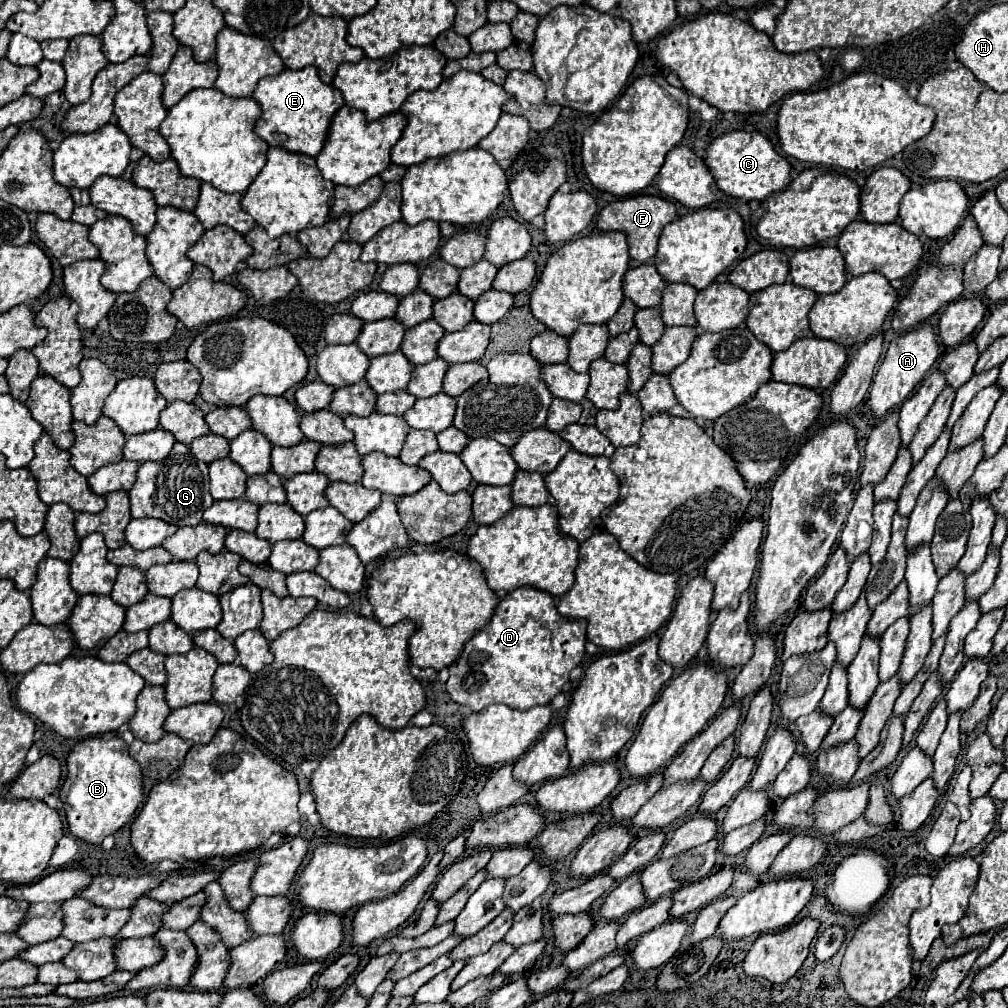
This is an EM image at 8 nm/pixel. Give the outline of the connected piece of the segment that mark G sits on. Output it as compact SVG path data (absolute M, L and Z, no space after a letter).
M175 442L167 458L145 462L139 466L137 482L129 490L129 500L131 500L133 518L159 518L179 528L197 526L201 524L201 516L205 508L213 504L213 496L209 492L207 464L197 460L187 444Z

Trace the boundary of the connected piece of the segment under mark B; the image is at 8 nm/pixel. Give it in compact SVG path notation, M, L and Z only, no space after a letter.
M95 736L75 744L67 756L67 778L59 798L63 802L69 832L87 844L101 844L103 838L125 826L143 798L141 768L129 756L127 742L121 736Z

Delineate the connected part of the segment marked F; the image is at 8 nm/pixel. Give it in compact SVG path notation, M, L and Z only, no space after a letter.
M631 196L625 200L615 200L607 204L599 214L597 214L597 228L603 232L625 232L627 234L627 244L629 244L629 256L639 262L647 262L649 258L655 256L657 252L657 242L659 234L665 224L673 222L677 218L675 204L659 198L659 196Z

